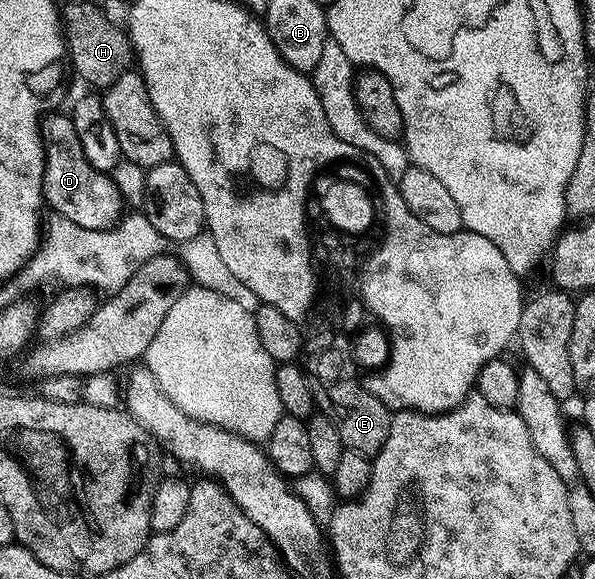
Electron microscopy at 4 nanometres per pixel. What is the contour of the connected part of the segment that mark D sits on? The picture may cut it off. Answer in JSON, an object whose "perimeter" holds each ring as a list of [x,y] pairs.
{"perimeter":[[[51,111],[42,118],[41,140],[43,142],[43,199],[50,208],[61,214],[65,219],[73,219],[77,227],[90,229],[114,229],[124,216],[125,199],[120,196],[114,180],[108,174],[97,171],[85,159],[85,150],[81,148],[81,139],[77,139],[77,131],[71,133],[73,123],[66,112]]]}

